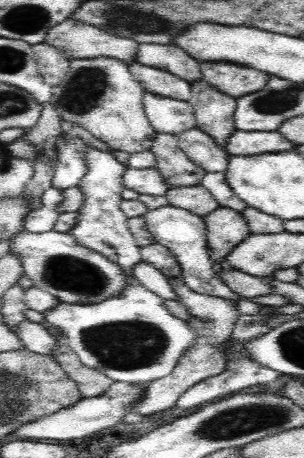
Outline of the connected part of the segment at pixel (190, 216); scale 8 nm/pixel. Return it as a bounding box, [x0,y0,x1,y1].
[145,205,266,317]

